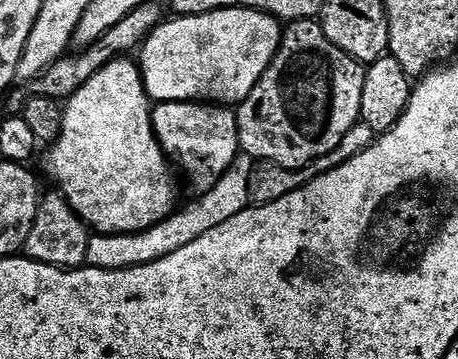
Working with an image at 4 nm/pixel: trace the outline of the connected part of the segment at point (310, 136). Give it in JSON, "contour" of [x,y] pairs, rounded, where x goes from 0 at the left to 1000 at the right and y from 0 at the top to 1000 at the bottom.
{"contour":[[[694,56],[633,61],[616,84],[609,136],[579,209],[570,209],[548,262],[520,295],[522,412],[566,454],[611,460],[618,471],[668,474],[668,460],[703,437],[721,440],[745,396],[766,379],[775,351],[786,345],[788,253],[797,253],[795,184],[718,120]]]}

